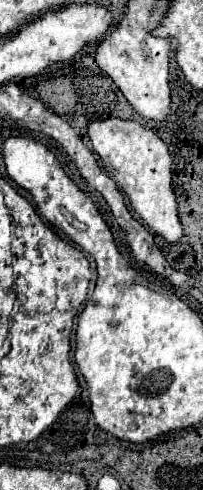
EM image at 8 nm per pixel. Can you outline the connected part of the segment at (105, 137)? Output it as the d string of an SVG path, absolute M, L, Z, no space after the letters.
M126 119L88 121L88 137L102 165L108 167L106 171L110 177L128 195L128 201L140 219L156 235L164 237L170 243L178 243L182 239L182 223L178 219L176 195L172 191L172 157L166 143L150 127Z

